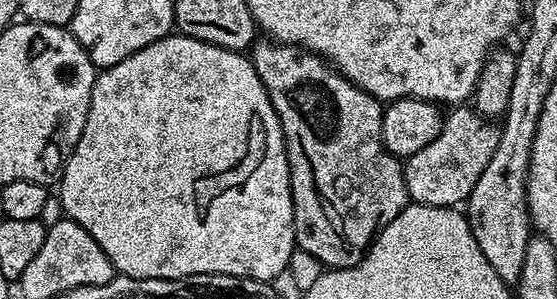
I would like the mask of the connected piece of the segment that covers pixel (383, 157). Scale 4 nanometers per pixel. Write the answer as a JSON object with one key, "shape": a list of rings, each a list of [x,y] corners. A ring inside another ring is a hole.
{"shape":[[[260,40],[251,47],[250,57],[284,133],[284,147],[292,177],[296,245],[310,257],[317,258],[321,267],[330,270],[350,268],[364,259],[372,239],[410,202],[404,162],[393,156],[382,140],[384,106],[379,98],[370,96],[342,77],[336,67],[328,65],[319,54],[301,50],[298,46]]]}

